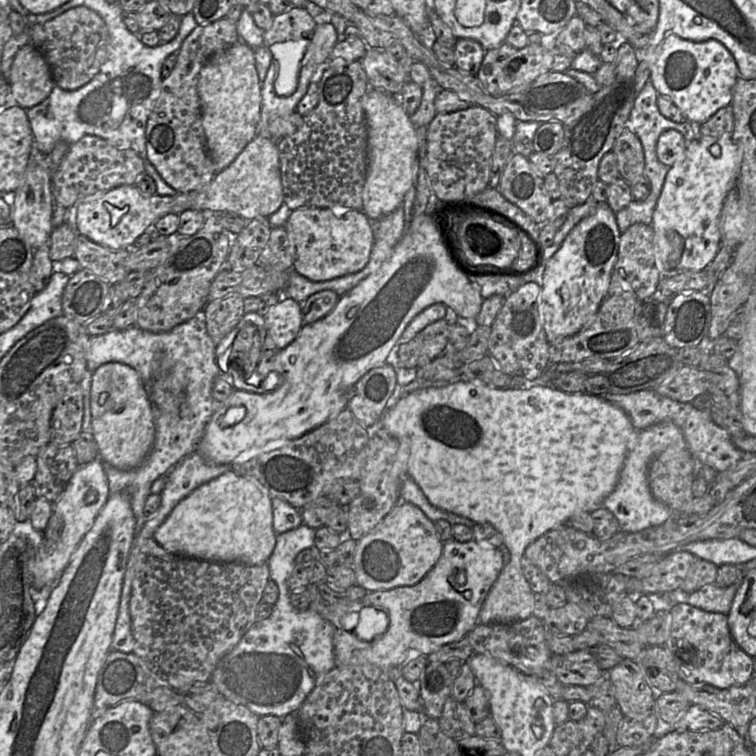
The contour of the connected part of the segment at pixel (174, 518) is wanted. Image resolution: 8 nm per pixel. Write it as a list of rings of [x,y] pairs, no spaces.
[[[228,471],[180,501],[152,537],[167,552],[199,560],[262,565],[276,545],[272,497],[255,478]]]

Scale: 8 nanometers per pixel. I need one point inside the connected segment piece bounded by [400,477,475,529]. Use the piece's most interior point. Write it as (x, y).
(410, 492)

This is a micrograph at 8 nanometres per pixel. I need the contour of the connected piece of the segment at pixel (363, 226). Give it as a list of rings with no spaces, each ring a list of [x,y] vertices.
[[[300,208],[291,212],[284,227],[292,246],[293,270],[311,281],[326,281],[356,273],[370,259],[374,243],[372,221],[361,210]]]

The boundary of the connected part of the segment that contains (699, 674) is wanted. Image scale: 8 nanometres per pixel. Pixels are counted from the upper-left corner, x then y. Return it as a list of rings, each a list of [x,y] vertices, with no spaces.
[[[676,603],[670,610],[670,635],[663,646],[674,658],[679,678],[687,683],[707,683],[724,689],[744,685],[754,675],[754,658],[734,641],[727,614]]]

